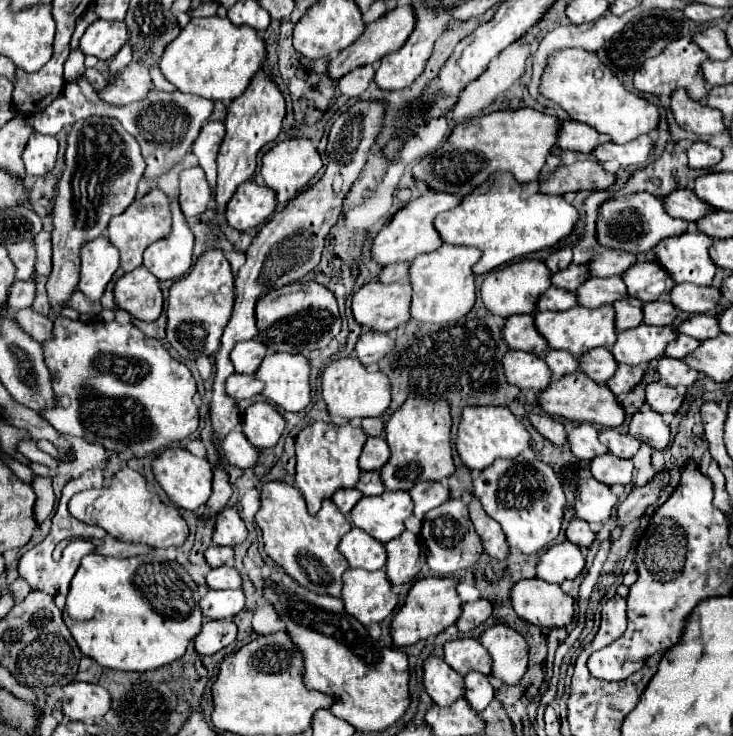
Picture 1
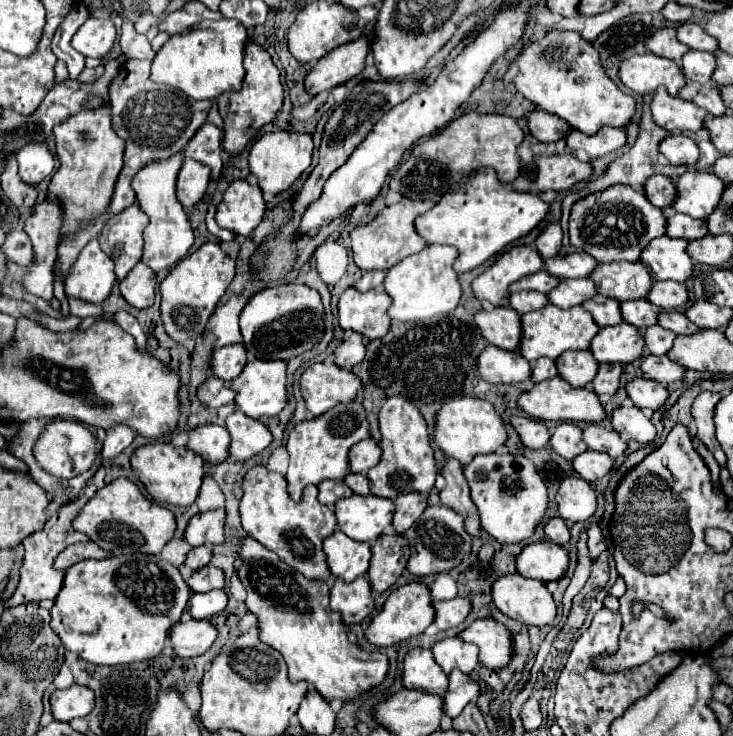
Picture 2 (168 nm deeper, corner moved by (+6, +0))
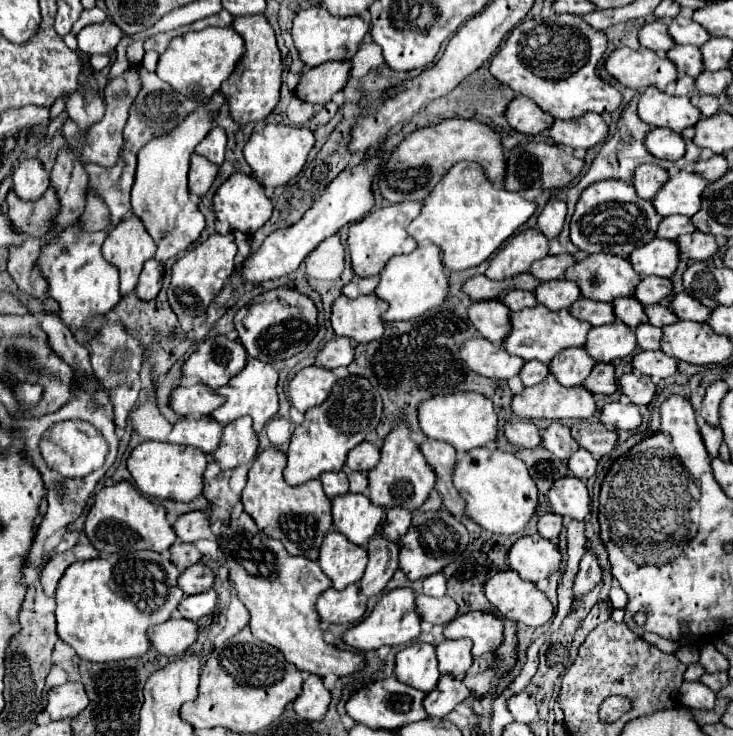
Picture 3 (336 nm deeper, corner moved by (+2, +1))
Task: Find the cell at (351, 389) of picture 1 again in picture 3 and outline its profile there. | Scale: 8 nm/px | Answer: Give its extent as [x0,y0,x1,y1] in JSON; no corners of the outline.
[288,366,338,412]

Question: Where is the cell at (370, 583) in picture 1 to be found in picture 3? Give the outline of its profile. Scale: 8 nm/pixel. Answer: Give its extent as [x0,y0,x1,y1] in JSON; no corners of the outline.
[316,584,366,631]

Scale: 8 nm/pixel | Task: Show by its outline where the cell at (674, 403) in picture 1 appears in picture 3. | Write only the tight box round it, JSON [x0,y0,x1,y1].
[620,372,656,404]

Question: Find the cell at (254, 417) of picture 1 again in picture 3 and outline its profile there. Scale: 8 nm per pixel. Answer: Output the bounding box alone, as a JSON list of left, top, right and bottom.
[214,416,258,470]

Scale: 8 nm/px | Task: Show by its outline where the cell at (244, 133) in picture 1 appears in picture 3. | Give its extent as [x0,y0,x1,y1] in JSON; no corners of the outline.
[220,16,282,124]

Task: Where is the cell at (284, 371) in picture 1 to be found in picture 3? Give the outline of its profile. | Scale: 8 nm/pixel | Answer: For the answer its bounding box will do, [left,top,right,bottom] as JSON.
[212,360,280,432]

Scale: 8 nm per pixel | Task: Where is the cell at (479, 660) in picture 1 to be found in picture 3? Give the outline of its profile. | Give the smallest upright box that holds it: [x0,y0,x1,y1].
[436,640,472,678]

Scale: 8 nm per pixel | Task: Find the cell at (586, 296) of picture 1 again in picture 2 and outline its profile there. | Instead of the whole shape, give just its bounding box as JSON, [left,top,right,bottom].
[548,277,596,309]

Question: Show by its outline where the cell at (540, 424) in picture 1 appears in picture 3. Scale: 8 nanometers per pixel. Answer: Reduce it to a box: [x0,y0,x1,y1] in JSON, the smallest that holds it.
[504,422,542,448]

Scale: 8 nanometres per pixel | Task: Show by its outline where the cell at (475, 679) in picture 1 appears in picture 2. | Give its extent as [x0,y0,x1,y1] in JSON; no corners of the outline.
[442,669,480,717]

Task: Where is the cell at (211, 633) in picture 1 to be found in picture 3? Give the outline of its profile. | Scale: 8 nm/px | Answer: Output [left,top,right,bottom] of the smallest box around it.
[150,616,200,658]

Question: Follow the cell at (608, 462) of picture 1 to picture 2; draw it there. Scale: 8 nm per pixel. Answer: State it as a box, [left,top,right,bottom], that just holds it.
[572,451,612,481]

